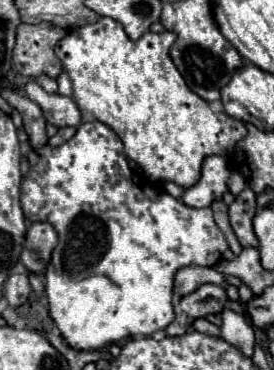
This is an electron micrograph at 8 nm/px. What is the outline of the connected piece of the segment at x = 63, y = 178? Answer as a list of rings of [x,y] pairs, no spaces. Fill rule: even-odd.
[[[83,122],[79,126],[77,134],[69,142],[65,142],[57,148],[53,148],[53,146],[35,148],[29,152],[27,158],[29,158],[29,174],[21,182],[21,206],[23,206],[23,212],[29,222],[51,222],[53,228],[57,230],[59,244],[53,250],[51,264],[47,266],[47,272],[45,272],[45,292],[49,298],[51,318],[55,320],[55,324],[61,330],[67,344],[71,344],[71,348],[79,348],[79,350],[99,350],[113,342],[125,340],[129,336],[151,336],[157,330],[165,330],[173,322],[175,272],[183,266],[215,266],[221,260],[221,254],[227,250],[227,240],[225,240],[223,232],[217,228],[211,208],[199,208],[199,210],[187,208],[181,200],[169,196],[167,192],[151,186],[147,180],[139,178],[127,164],[119,136],[101,122]]]

